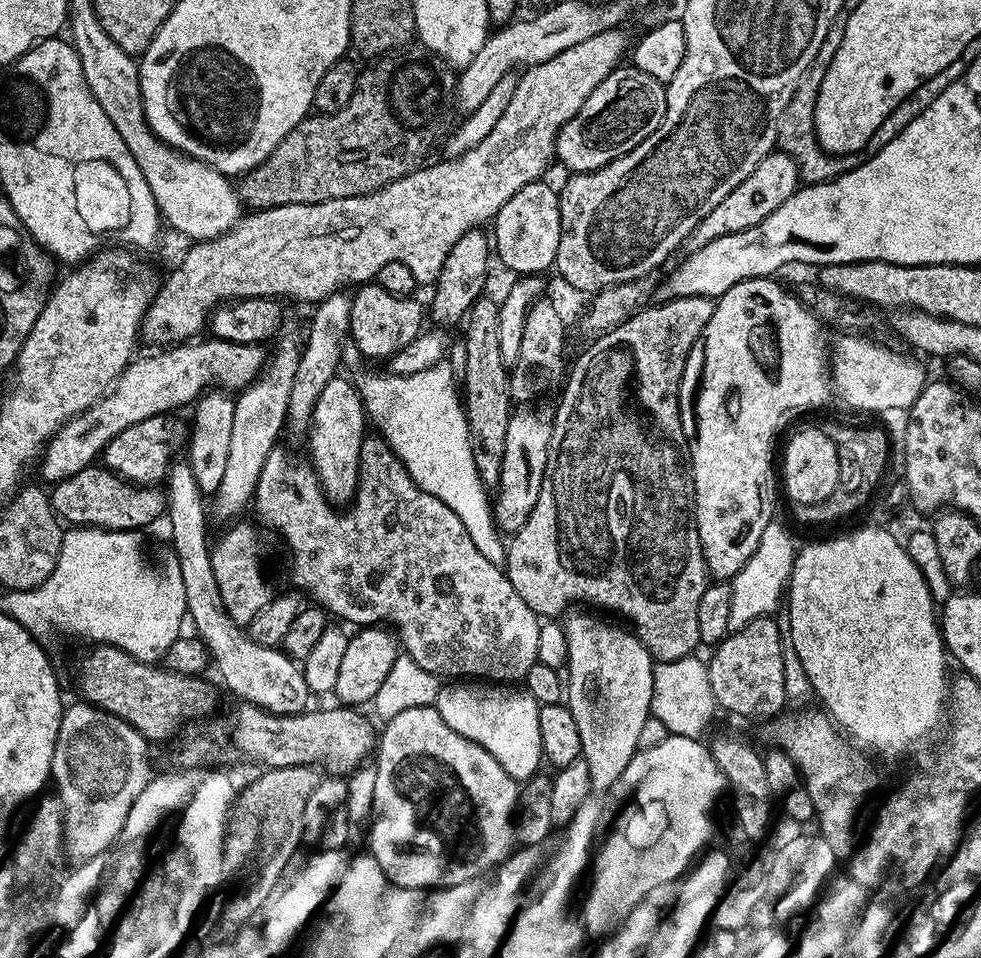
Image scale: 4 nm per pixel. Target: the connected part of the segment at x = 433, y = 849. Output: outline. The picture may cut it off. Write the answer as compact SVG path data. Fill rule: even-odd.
M434 706L404 709L383 727L374 756L376 777L370 852L388 877L408 888L443 889L486 877L499 868L518 844L516 818L520 788L517 781L498 766L482 745L450 730Z

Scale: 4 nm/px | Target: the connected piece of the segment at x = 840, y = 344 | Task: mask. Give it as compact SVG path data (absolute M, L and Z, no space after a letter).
M840 334L840 336L836 340L836 348L834 344L834 351L831 353L830 356L830 376L831 379L834 381L834 388L837 393L840 392L844 395L844 400L846 403L849 404L852 408L861 408L864 412L892 412L895 408L901 408L901 410L907 410L911 408L912 403L916 401L918 398L918 394L921 390L923 390L924 385L926 383L926 377L924 377L924 368L922 365L919 364L918 361L915 360L917 357L915 355L912 356L903 356L900 352L895 352L892 348L887 348L884 344L879 344L876 340L871 340L871 335L868 334Z

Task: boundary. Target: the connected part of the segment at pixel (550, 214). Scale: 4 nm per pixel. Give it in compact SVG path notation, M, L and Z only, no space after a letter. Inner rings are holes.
M545 182L527 184L498 210L494 227L494 252L513 274L544 274L556 262L558 244L562 234L560 197L557 189Z

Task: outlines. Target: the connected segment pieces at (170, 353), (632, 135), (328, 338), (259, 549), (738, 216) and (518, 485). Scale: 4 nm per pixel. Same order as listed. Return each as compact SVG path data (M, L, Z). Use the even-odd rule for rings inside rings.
M215 338L182 342L157 351L158 354L135 357L124 369L104 399L87 412L69 420L47 441L40 472L49 482L65 480L89 467L104 447L124 429L146 418L165 415L170 410L191 405L208 389L242 390L261 375L268 360L265 347L232 343Z
M618 66L594 86L582 110L560 127L560 133L556 135L555 159L559 163L561 160L572 174L593 172L614 162L660 128L666 114L667 93L665 81L651 77L635 66Z
M339 292L321 301L312 322L308 328L308 341L303 341L298 370L294 374L294 382L290 388L290 402L288 403L287 431L309 431L314 406L318 402L318 394L326 387L326 382L337 379L340 368L340 355L344 352L344 340L349 339L349 314L352 309L352 301L349 295Z
M236 522L225 527L228 529L221 534L217 544L215 542L211 545L210 551L222 606L226 608L226 614L230 614L233 622L247 626L253 618L262 614L262 610L266 610L266 606L274 599L272 584L268 581L268 568L264 565L264 559L272 552L272 544L255 523L240 523L244 522Z
M772 151L769 156L762 158L762 162L758 162L746 182L738 182L738 186L734 186L734 190L730 190L730 194L726 194L726 198L722 198L722 202L718 202L718 206L714 206L714 210L710 210L710 214L706 214L702 222L698 222L690 237L691 243L699 246L719 236L758 226L763 220L770 218L770 214L774 214L774 210L778 210L778 206L782 206L786 198L794 195L800 183L794 159L782 151Z
M520 410L513 411L510 422L508 423L508 429L506 430L506 450L502 454L502 474L500 475L499 484L494 488L494 519L496 521L496 527L500 529L504 534L515 534L522 525L526 522L526 518L530 518L530 510L534 510L534 502L538 502L538 494L542 490L542 478L546 474L546 458L548 457L548 447L550 446L550 438L552 437L552 421L546 415L539 416L536 412L520 412Z

